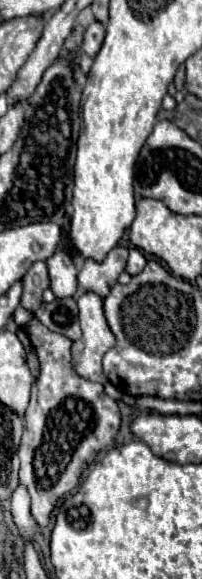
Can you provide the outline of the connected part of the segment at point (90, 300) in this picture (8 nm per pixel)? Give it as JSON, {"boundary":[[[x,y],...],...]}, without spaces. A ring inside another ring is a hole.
{"boundary":[[[83,292],[77,298],[79,320],[83,336],[73,342],[73,368],[79,376],[107,384],[107,376],[101,368],[103,354],[115,346],[115,336],[105,320],[103,298],[95,292]]]}

